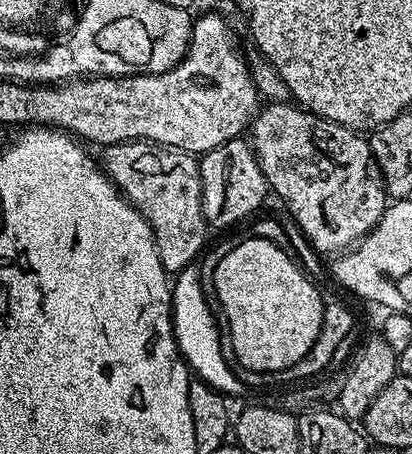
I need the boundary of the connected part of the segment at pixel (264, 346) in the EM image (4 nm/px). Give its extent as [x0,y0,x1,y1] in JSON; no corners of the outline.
[215,236,325,372]

